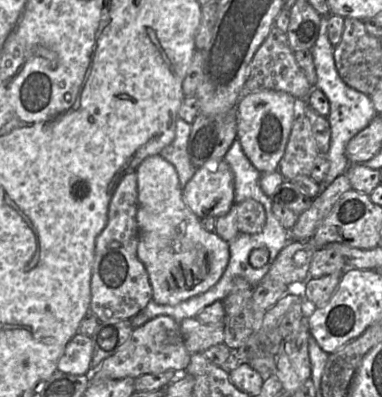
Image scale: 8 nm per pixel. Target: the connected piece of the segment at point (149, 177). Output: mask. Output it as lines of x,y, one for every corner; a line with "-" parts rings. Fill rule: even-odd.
160,154
148,156
136,168
138,226
137,257
144,265
152,287
152,300
162,305
176,305
204,293
215,285
229,261
229,243
214,231
206,231
200,219
187,207
175,167

